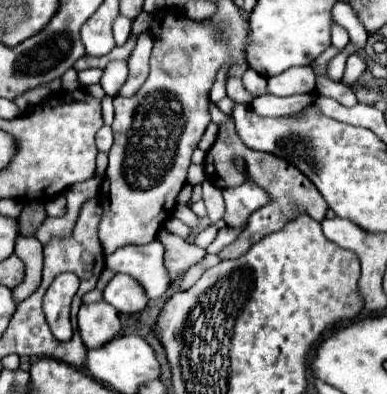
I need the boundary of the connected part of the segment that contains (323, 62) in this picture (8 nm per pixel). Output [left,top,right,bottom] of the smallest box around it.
[314,46,338,76]

